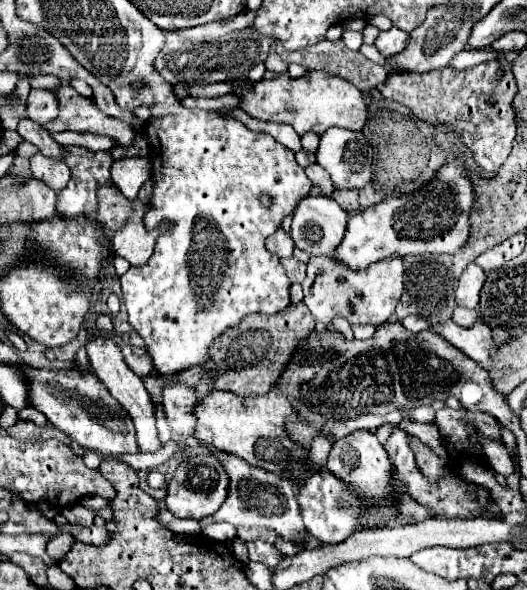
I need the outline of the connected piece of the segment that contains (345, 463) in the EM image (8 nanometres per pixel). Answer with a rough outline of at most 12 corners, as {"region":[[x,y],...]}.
{"region":[[368,430],[340,438],[326,468],[366,506],[362,528],[400,524],[394,466]]}

